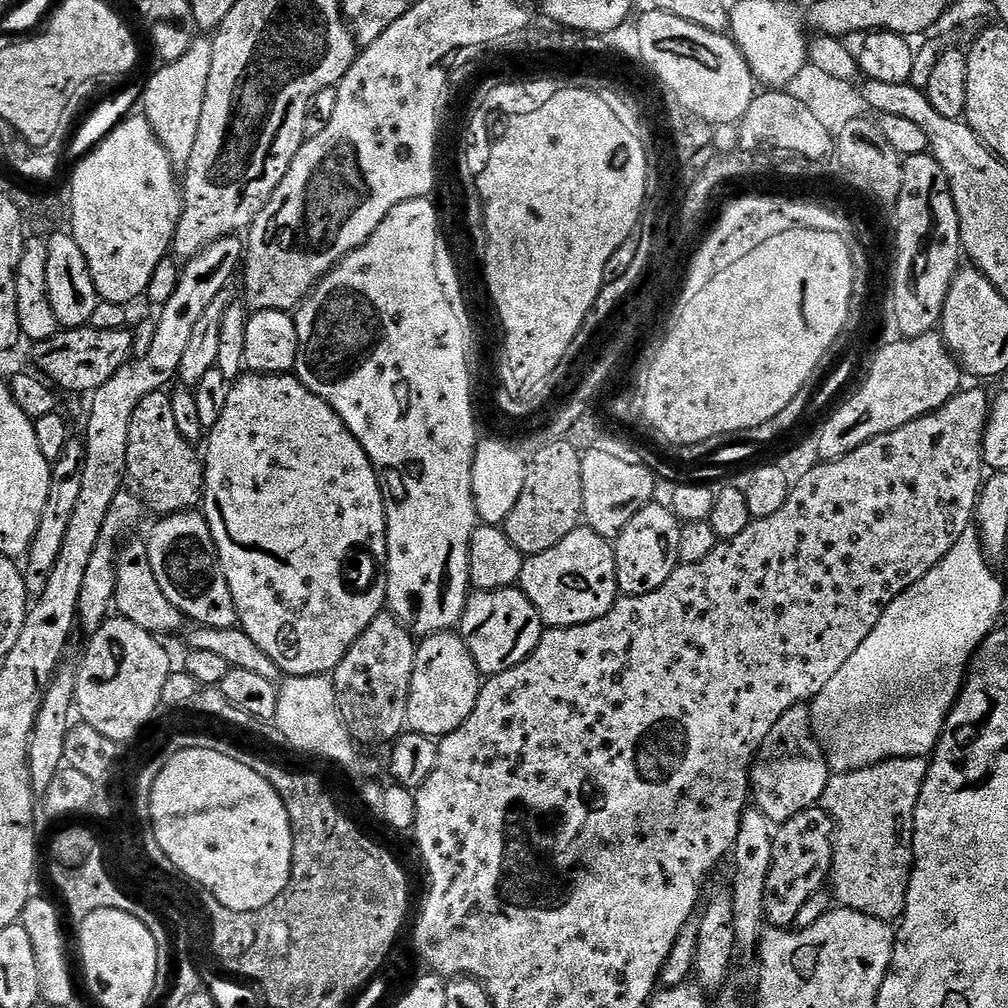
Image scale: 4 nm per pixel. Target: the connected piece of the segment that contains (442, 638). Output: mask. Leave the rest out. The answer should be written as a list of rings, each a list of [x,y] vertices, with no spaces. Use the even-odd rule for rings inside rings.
[[[455,631],[435,632],[433,636],[425,636],[419,641],[414,662],[414,674],[410,682],[410,694],[408,695],[408,723],[407,727],[413,732],[439,738],[458,730],[466,718],[474,710],[474,702],[478,702],[482,677],[470,650],[464,645],[464,640]]]

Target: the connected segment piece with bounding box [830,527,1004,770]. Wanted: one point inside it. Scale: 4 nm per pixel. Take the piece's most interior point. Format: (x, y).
(891, 700)

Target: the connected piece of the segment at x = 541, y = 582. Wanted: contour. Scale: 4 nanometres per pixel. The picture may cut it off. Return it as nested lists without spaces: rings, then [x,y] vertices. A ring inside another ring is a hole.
[[[578,527],[566,534],[566,538],[558,542],[558,546],[550,546],[550,550],[542,550],[542,554],[527,557],[522,566],[518,587],[534,606],[534,610],[538,610],[545,629],[569,628],[594,622],[608,613],[621,595],[616,581],[616,550],[613,541],[609,537],[599,536],[593,528]]]

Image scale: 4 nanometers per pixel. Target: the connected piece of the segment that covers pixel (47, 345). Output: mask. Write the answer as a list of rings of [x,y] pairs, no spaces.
[[[90,326],[66,328],[54,334],[54,338],[35,341],[31,345],[31,367],[45,381],[51,382],[57,389],[65,388],[68,392],[97,392],[116,371],[128,363],[132,356],[132,332],[122,330],[94,330]]]

